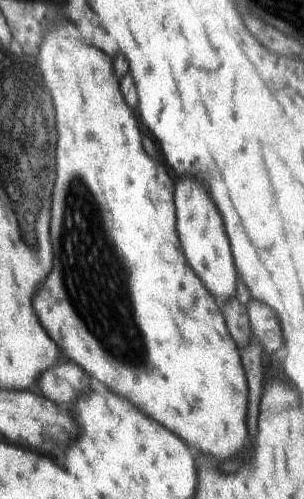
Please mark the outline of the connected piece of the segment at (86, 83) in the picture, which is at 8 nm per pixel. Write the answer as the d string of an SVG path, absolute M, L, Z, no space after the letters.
M101 21L100 24L94 29L93 31L93 39L91 43L89 41L83 41L77 33L75 33L75 29L71 29L67 23L57 23L55 27L49 27L47 29L47 33L45 33L45 37L43 37L43 43L41 43L41 47L39 47L39 55L37 55L37 63L39 63L39 69L41 69L41 75L43 75L43 81L45 81L45 85L49 87L49 91L51 91L51 97L53 97L53 105L55 105L55 115L57 115L57 129L59 129L59 145L57 145L57 187L55 187L55 199L53 199L53 223L51 223L51 239L53 239L53 249L55 249L55 265L53 265L53 271L51 271L51 275L49 275L49 279L45 281L45 287L39 291L39 295L35 297L35 303L33 303L33 307L35 307L35 311L37 311L37 315L39 315L39 319L41 319L41 323L43 323L43 327L45 327L45 331L49 333L49 337L55 341L55 345L61 349L67 357L69 357L71 363L75 365L79 365L85 373L89 373L93 379L97 379L99 383L103 383L103 385L107 385L111 391L115 391L117 395L121 395L123 399L127 399L131 405L135 405L135 407L139 407L139 411L143 411L145 415L149 415L151 419L155 419L159 425L163 425L163 427L167 427L167 429L171 429L171 431L175 431L179 437L184 441L189 441L189 445L192 449L197 447L197 451L201 453L201 455L205 455L205 457L215 457L217 459L217 463L223 463L227 461L227 459L233 459L233 457L237 457L237 455L245 455L245 451L247 451L247 439L249 439L249 435L247 435L247 393L249 393L249 389L247 389L247 379L245 378L245 369L243 369L243 365L241 364L241 351L235 345L229 330L227 329L227 324L225 323L225 319L223 319L223 314L221 311L221 304L215 303L213 301L213 297L209 295L209 291L203 287L203 283L201 283L201 279L191 271L191 267L187 265L187 261L185 261L185 257L183 257L183 251L181 251L181 243L179 243L179 235L177 235L177 217L175 217L175 185L173 185L173 179L167 175L167 169L165 169L165 165L163 163L157 163L157 161L153 161L145 151L143 151L143 147L141 147L141 131L139 131L139 123L137 123L137 119L133 117L133 113L131 113L131 109L125 105L125 101L123 101L123 95L121 95L121 91L119 91L119 83L117 83L117 79L115 79L115 75L113 75L113 69L111 69L113 65L113 61L109 59L108 56L114 57L117 55L119 51L119 45L117 45L117 41L115 41L115 37L111 37L111 33L105 29L105 23Z

